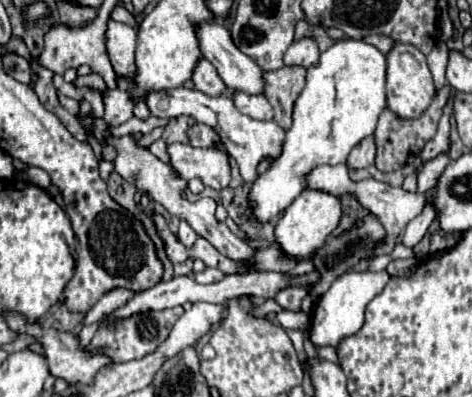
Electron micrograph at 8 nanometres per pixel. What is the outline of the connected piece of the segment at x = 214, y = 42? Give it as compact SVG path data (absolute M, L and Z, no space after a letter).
M201 22L197 26L197 38L199 38L199 48L201 54L211 60L211 64L217 68L221 80L229 90L235 92L247 92L247 94L259 94L263 92L263 78L261 78L261 68L247 56L243 54L231 40L229 30L219 24L219 22Z

